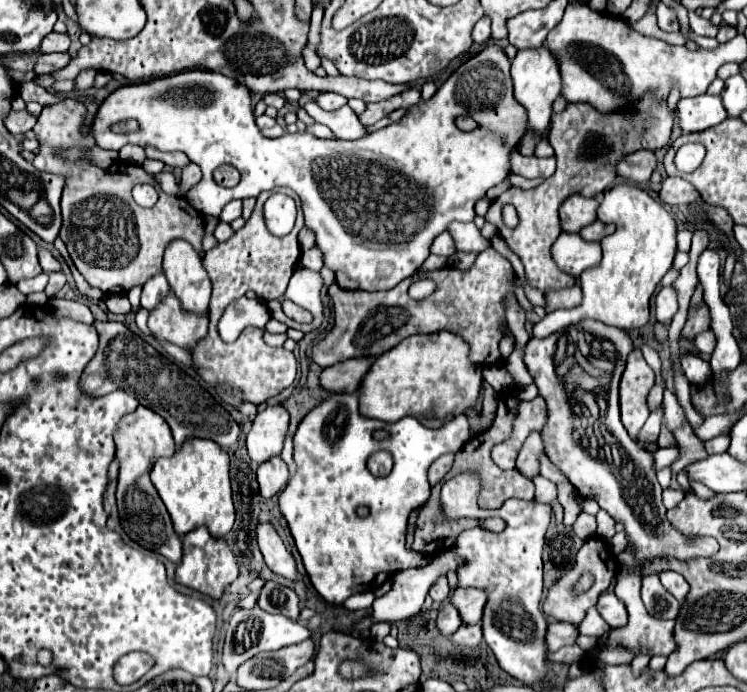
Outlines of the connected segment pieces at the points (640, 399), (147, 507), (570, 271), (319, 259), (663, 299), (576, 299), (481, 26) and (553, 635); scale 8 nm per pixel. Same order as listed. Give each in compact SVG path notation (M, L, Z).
M639 349L631 351L619 385L621 419L631 439L639 437L639 431L649 417L647 395L653 387L653 381L655 381L653 369L645 363L641 351Z
M139 405L135 413L125 415L119 421L115 431L115 445L117 445L117 459L119 459L119 485L117 485L117 507L121 517L123 531L141 547L149 551L157 551L159 555L167 557L173 563L181 561L181 537L175 533L171 517L157 495L149 479L151 465L157 457L169 457L175 453L175 441L171 439L171 429L165 419L151 409Z
M563 231L553 243L551 255L563 273L577 279L585 269L597 267L601 261L601 245L595 241L585 241L579 233Z
M311 247L311 249L307 249L307 251L301 253L299 263L301 263L301 267L305 267L305 269L319 271L319 269L323 267L323 255L321 255L321 251L319 251L317 247Z
M673 285L663 287L657 293L655 305L657 305L657 321L669 325L671 319L673 319L673 315L677 313L677 291L675 291L675 287Z
M577 283L573 287L545 291L545 311L547 313L555 309L563 309L563 307L575 307L579 303L581 303L581 289Z
M483 17L473 29L473 41L475 43L487 43L489 37L491 37L491 21L489 21L489 17Z
M549 619L549 627L547 627L547 649L549 651L559 651L565 645L573 645L577 637L579 637L579 627Z

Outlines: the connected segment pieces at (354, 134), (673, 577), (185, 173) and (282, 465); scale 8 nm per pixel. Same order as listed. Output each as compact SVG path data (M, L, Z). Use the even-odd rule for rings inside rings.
M309 101L309 103L305 103L303 109L317 123L327 125L337 139L359 139L359 137L367 135L365 127L359 123L357 115L349 109L349 105L345 105L345 107L337 109L337 111L323 111L315 101Z
M661 573L659 577L661 577L663 587L665 587L675 599L679 599L679 603L687 597L689 583L683 579L683 575L679 575L679 573Z
M189 163L182 169L181 181L179 183L181 193L183 196L187 194L187 191L201 179L201 169L195 165L195 163Z
M277 455L275 459L269 459L267 463L261 463L257 469L257 481L259 481L259 491L263 497L273 497L277 495L283 485L289 481L289 471L287 463Z

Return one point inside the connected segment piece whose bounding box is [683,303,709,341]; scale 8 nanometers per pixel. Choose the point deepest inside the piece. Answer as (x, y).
(699, 321)

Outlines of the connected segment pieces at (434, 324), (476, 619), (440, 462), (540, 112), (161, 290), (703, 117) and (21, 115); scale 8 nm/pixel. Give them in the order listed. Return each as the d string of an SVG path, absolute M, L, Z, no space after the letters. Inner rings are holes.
M485 249L477 255L475 263L461 271L457 267L443 267L431 271L429 277L437 283L437 291L421 301L407 295L413 277L403 279L389 291L343 291L337 285L329 287L333 299L333 327L313 347L311 359L319 367L331 367L351 357L379 357L393 349L403 339L417 333L437 333L449 329L461 337L467 337L471 353L477 353L481 367L499 363L499 341L503 337L501 323L505 323L505 297L515 293L515 271L511 263L495 249ZM491 341L491 345L487 345Z
M459 587L451 595L451 603L459 609L463 623L481 623L483 607L487 605L487 591L479 587Z
M455 453L441 455L437 461L433 461L433 465L429 467L429 483L431 483L431 485L439 483L439 481L449 473L453 461L455 461Z
M543 45L539 49L519 51L511 63L511 79L513 79L513 95L517 103L521 103L527 111L527 133L535 133L541 137L551 121L551 103L559 97L561 91L561 75L557 69L555 57Z
M163 273L153 275L151 279L147 279L147 283L143 285L143 293L141 293L141 307L145 309L153 309L165 295L169 293L169 283L165 279Z
M699 95L691 99L681 99L677 105L677 121L681 133L699 133L709 127L719 125L727 119L727 111L717 95Z
M11 109L5 117L5 127L13 135L23 135L23 133L31 131L35 123L37 123L37 117L33 113L29 113L27 109L21 109L21 111Z

